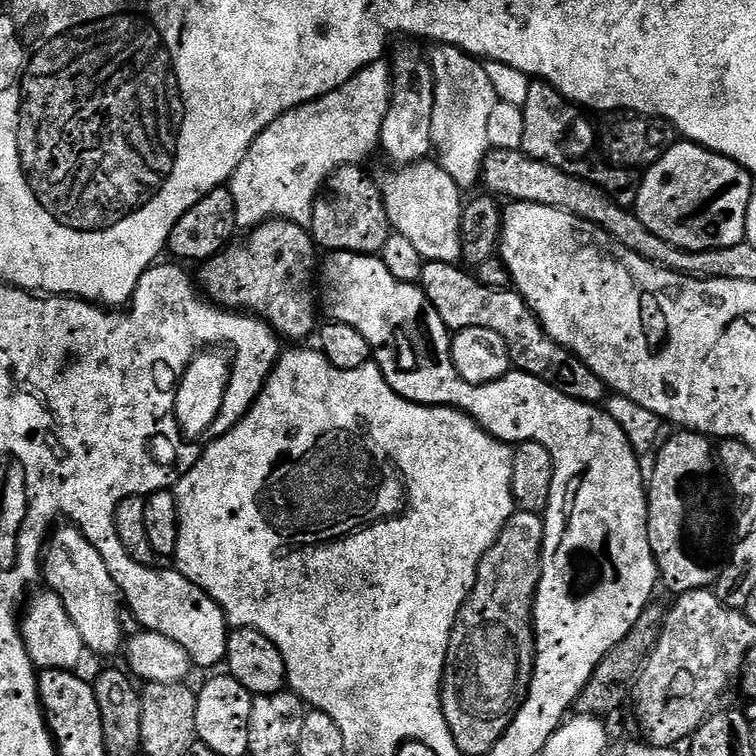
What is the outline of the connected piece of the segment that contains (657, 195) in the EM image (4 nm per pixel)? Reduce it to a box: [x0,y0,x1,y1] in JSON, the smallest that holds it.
[634,142,754,252]

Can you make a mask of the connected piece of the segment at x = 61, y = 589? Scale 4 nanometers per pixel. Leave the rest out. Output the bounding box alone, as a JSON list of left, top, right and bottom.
[42,526,126,656]

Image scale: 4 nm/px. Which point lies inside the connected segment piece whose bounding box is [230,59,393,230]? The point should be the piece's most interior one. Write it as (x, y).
(286, 167)

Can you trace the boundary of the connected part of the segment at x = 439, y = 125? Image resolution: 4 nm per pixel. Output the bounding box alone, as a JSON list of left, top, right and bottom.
[430,44,531,190]

